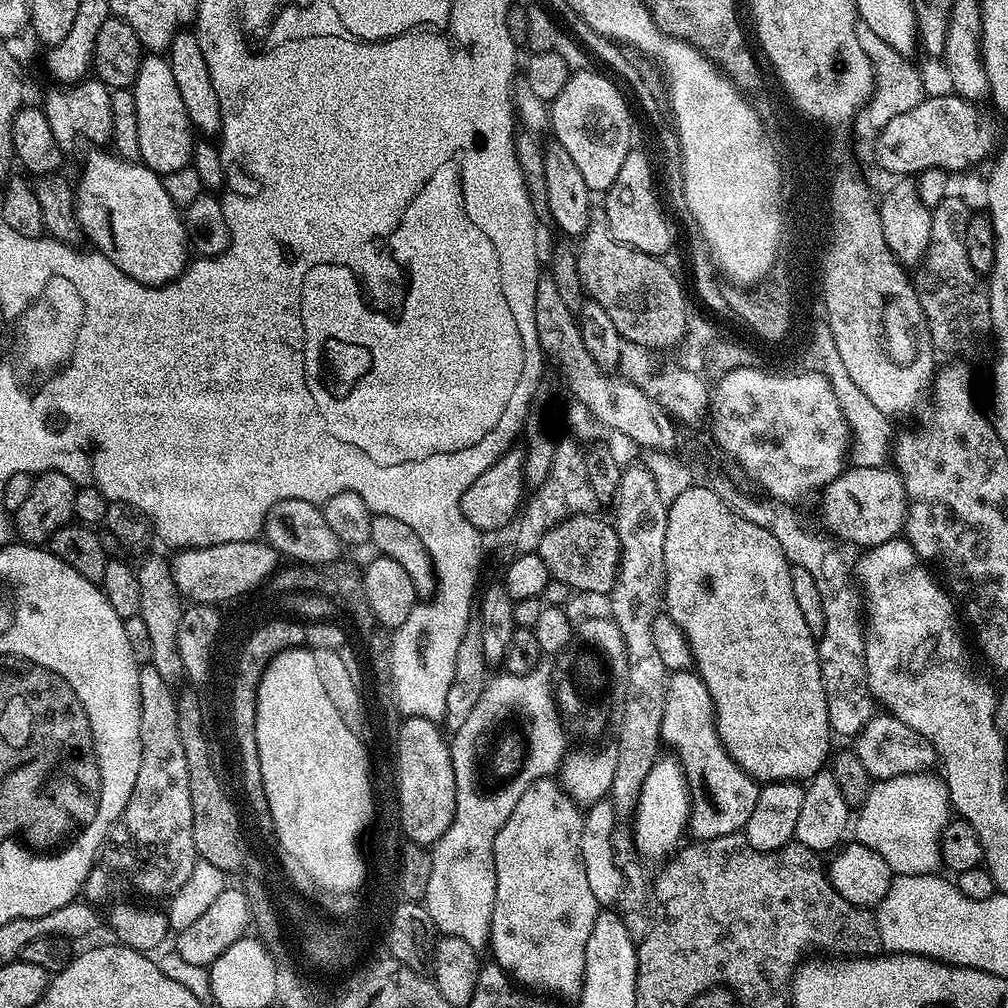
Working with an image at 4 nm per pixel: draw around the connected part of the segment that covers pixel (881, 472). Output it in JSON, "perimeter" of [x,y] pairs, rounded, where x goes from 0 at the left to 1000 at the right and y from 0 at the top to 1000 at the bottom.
{"perimeter":[[[842,463],[816,485],[813,494],[816,523],[834,537],[846,536],[850,545],[866,544],[875,538],[888,536],[896,529],[897,515],[901,513],[901,491],[897,485],[897,475],[884,463]]]}

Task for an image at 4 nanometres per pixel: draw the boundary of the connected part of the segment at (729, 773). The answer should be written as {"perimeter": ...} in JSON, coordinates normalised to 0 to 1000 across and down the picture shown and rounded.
{"perimeter":[[[676,665],[664,670],[655,733],[671,745],[670,753],[679,761],[687,791],[687,806],[683,809],[686,828],[692,833],[703,833],[737,823],[748,804],[748,796],[752,796],[755,779],[731,760],[714,735],[706,689],[690,666]]]}

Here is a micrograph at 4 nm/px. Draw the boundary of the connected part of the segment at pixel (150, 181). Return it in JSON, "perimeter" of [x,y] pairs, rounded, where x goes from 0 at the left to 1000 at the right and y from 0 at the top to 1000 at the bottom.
{"perimeter":[[[91,149],[87,156],[83,159],[83,168],[79,171],[79,180],[74,180],[73,189],[75,191],[75,219],[79,222],[79,229],[85,235],[94,249],[101,251],[105,256],[109,256],[109,260],[113,260],[113,264],[117,264],[117,268],[121,268],[121,272],[125,272],[129,276],[133,276],[142,282],[154,282],[162,284],[175,278],[183,271],[184,266],[188,261],[188,243],[187,240],[187,229],[183,226],[180,207],[176,206],[173,200],[169,200],[169,192],[165,192],[162,178],[156,172],[153,172],[143,164],[142,161],[134,159],[123,159],[110,150],[99,151],[103,149]]]}

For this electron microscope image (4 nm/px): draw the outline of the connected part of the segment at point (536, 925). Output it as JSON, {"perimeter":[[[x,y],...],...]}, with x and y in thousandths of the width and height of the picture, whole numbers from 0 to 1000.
{"perimeter":[[[551,773],[531,774],[518,792],[514,792],[510,808],[502,812],[498,823],[494,823],[494,831],[490,831],[492,886],[486,930],[487,951],[513,977],[548,990],[557,988],[564,994],[574,992],[579,981],[581,935],[585,923],[589,923],[591,908],[597,903],[585,883],[574,846],[579,809],[576,799]]]}

